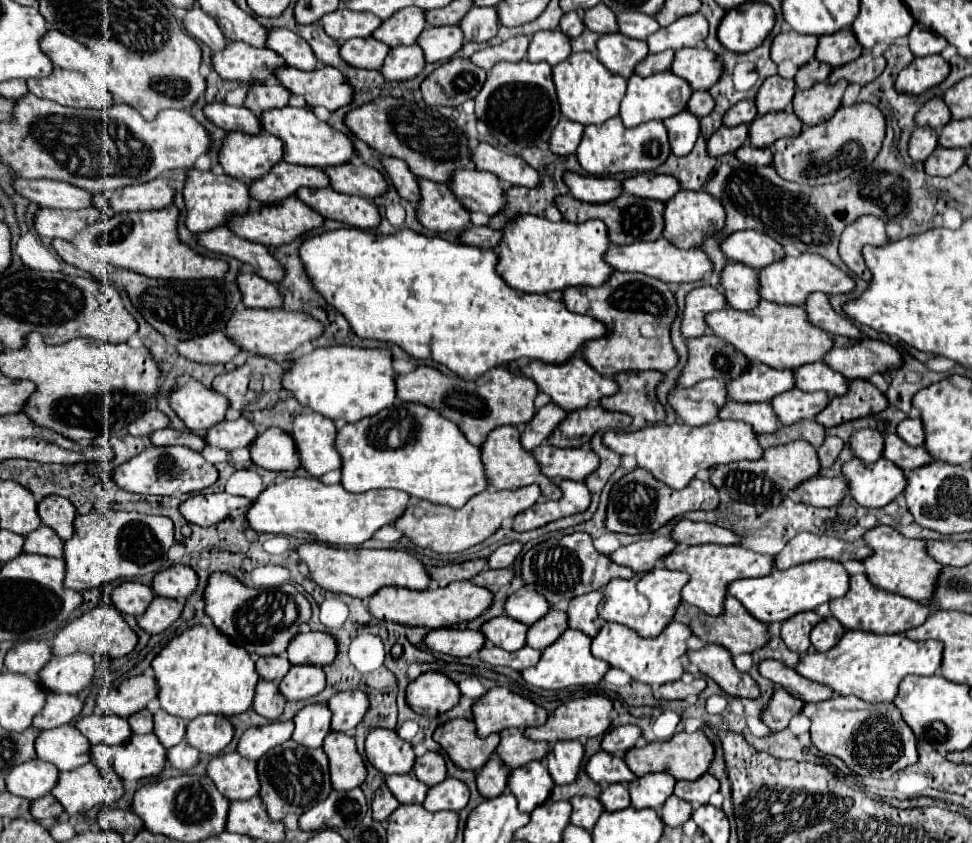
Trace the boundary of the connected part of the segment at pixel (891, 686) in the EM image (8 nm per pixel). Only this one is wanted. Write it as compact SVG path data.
M846 631L842 641L824 653L808 653L794 667L802 677L830 687L838 695L854 695L868 703L892 701L898 693L898 683L906 675L934 675L942 661L942 643L910 641L904 635L874 635L864 631Z

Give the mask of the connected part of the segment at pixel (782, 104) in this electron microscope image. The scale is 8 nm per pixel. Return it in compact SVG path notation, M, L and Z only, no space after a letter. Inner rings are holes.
M780 75L768 77L756 95L756 105L758 105L758 115L774 113L774 111L784 111L794 97L796 83L794 79L784 79Z

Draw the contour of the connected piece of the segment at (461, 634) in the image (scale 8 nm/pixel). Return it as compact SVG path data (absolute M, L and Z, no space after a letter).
M442 627L442 629L428 631L424 637L424 643L432 651L448 653L454 657L468 657L472 653L478 653L478 649L484 647L486 639L482 637L480 631Z

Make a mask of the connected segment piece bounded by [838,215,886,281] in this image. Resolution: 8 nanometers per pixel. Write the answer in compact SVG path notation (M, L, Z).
M864 215L858 217L854 223L846 225L846 229L840 235L840 257L846 263L846 267L862 277L864 281L870 281L870 273L864 265L864 259L860 255L862 245L882 245L886 243L886 233L884 233L884 221L874 217L874 215Z

